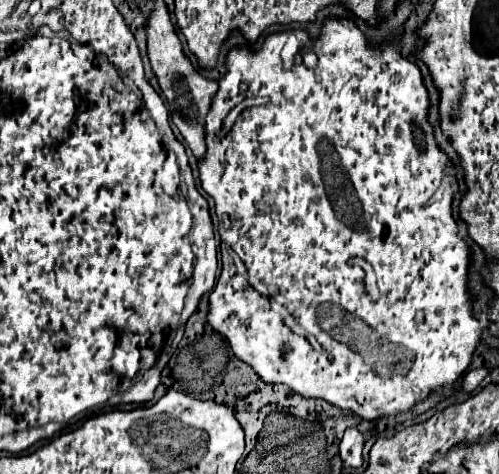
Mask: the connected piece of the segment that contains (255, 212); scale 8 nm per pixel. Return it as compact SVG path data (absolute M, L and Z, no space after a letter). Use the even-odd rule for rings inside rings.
M329 16L329 18L325 18L319 36L309 36L307 30L287 30L287 32L269 34L263 40L261 48L257 48L257 50L251 46L237 46L237 48L229 50L225 56L227 72L219 80L219 90L213 96L211 110L209 110L207 120L205 120L207 152L205 152L205 158L199 158L201 188L215 200L215 212L219 218L219 236L221 236L221 256L223 256L221 276L217 278L217 282L209 294L207 324L229 342L233 354L239 360L243 360L245 364L249 364L263 382L285 384L295 394L299 394L303 398L325 400L341 410L351 410L361 420L381 420L381 418L397 416L401 412L409 412L419 400L425 400L429 394L441 392L443 388L453 386L467 372L467 368L473 360L475 348L483 336L483 324L473 316L473 304L477 298L471 296L467 290L471 248L461 238L459 222L453 218L451 192L441 188L445 152L439 148L439 144L433 136L433 126L429 120L429 108L431 108L429 92L425 88L419 66L401 54L401 44L403 42L399 36L383 40L379 44L373 44L365 38L365 34L357 28L357 24L353 20ZM289 34L295 34L301 40L301 44L311 44L315 48L315 54L317 54L315 68L307 68L303 64L301 52L295 54L295 62L289 70L283 68L281 50L287 42ZM229 114L235 114L235 120L231 118L233 124L227 130L225 128L211 130L213 128L211 122L225 122L225 118ZM411 114L421 124L421 128L425 132L427 146L423 152L411 152L411 138L409 138ZM355 258L361 258L373 266L375 276L377 276L377 288L381 290L381 296L377 300L373 300L367 294L365 272L361 270L361 266L353 264ZM325 302L331 302L337 306L331 306L331 316L329 316L329 312L325 312L325 314L321 312L317 316L317 310L321 310L321 304L325 304ZM347 314L351 314L353 318L359 320L357 328L345 328Z

